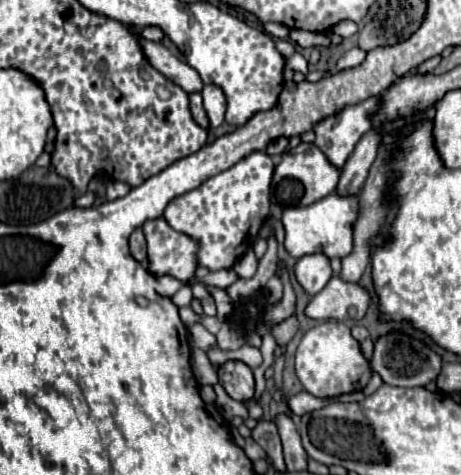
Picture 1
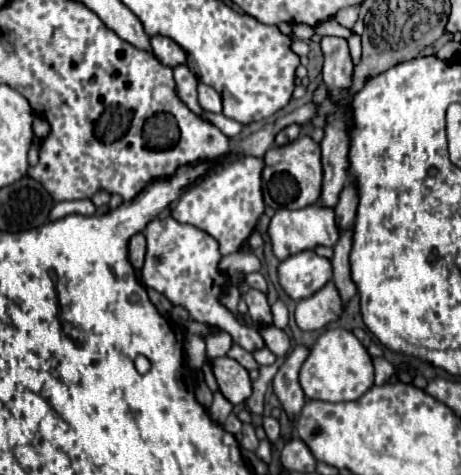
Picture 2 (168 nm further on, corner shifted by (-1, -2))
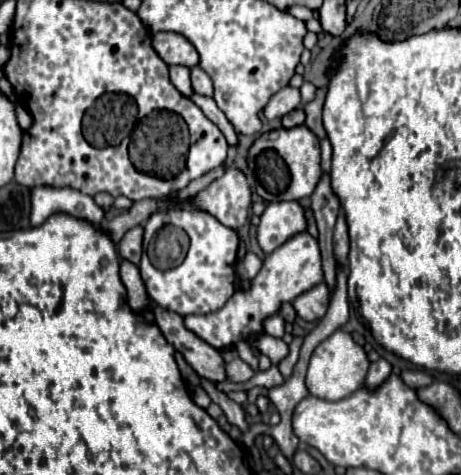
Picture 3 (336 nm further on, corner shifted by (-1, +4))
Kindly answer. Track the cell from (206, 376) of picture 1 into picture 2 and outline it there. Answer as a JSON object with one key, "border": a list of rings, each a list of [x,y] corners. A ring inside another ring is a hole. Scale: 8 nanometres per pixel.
{"border":[[[217,391],[213,395],[213,402],[209,408],[209,414],[212,420],[219,424],[224,424],[227,416],[231,414],[233,405],[221,394],[220,391]]]}

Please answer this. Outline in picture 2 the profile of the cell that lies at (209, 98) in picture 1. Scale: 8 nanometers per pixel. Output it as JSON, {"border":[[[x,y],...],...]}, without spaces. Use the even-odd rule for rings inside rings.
{"border":[[[199,82],[199,104],[203,110],[209,110],[209,112],[221,112],[221,96],[207,84]]]}

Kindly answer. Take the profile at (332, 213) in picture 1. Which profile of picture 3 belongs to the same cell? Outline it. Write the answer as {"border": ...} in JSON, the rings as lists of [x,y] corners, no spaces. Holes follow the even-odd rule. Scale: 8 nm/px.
{"border":[[[271,202],[259,222],[257,240],[265,254],[307,230],[305,208],[299,202]]]}

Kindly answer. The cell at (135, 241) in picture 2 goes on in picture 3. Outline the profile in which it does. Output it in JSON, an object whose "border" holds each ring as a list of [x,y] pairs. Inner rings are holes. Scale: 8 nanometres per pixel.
{"border":[[[135,226],[131,228],[119,242],[119,256],[123,260],[129,260],[133,262],[135,266],[139,266],[139,258],[141,258],[141,242],[143,242],[143,228],[141,226]]]}

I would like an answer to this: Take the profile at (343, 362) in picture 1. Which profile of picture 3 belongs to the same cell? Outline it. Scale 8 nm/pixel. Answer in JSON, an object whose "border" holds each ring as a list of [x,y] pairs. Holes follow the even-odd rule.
{"border":[[[335,330],[327,340],[323,340],[311,354],[309,368],[307,368],[307,390],[309,394],[323,398],[323,400],[343,400],[349,398],[353,392],[363,388],[363,374],[367,374],[367,366],[371,366],[363,346],[359,346],[351,334],[343,330]]]}

